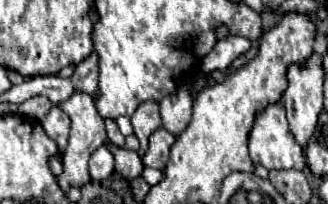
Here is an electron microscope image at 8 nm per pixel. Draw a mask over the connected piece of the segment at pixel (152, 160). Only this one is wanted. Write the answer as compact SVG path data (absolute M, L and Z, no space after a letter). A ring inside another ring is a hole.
M158 128L158 130L150 136L148 152L146 152L146 156L142 158L144 166L152 166L152 168L158 168L158 170L164 170L164 166L168 164L168 156L170 156L172 142L176 142L174 134L170 134L170 132L164 130L164 128Z

